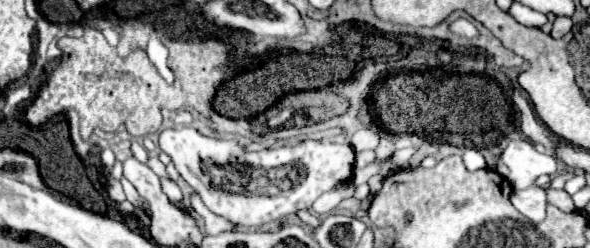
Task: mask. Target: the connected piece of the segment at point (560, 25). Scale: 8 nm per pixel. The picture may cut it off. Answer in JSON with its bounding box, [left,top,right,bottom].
[550,16,574,38]

